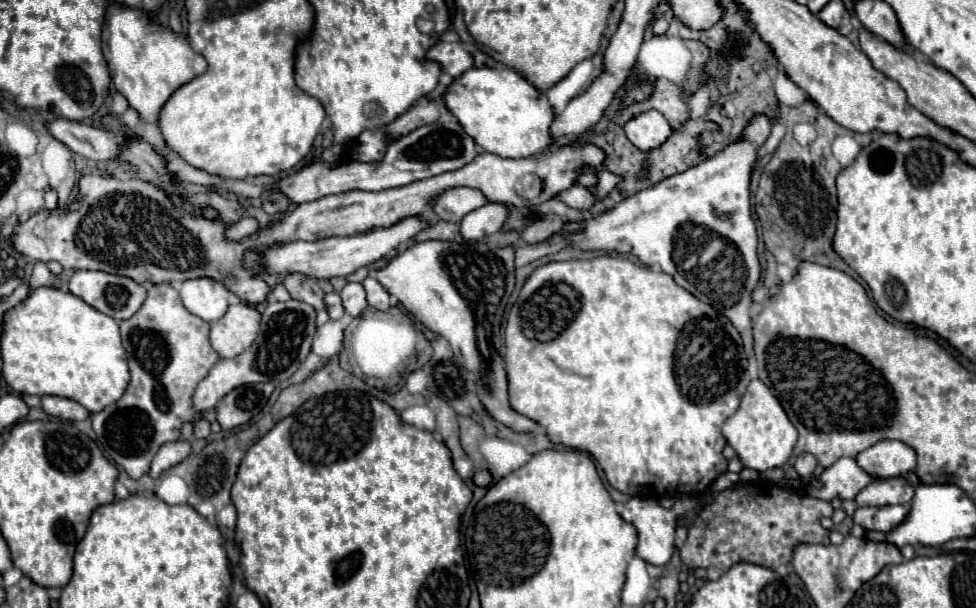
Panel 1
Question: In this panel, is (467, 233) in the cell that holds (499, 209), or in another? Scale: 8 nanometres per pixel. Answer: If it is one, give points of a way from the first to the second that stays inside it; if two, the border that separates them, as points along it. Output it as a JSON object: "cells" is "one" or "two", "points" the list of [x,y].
{"cells":"one","points":[[483,217]]}

